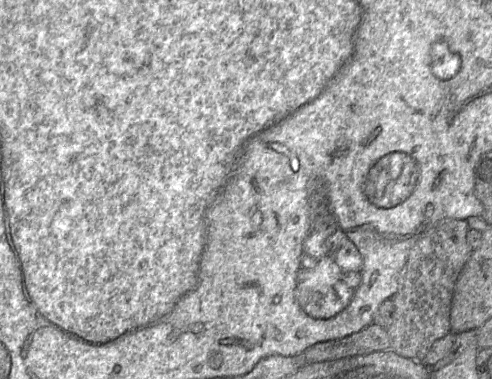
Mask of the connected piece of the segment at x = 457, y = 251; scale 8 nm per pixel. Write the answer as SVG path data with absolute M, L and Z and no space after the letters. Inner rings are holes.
M444 219L415 242L401 272L399 288L391 298L394 313L387 332L390 349L397 355L422 361L433 343L451 332L450 309L455 283L473 251L466 239L468 230L466 220Z

